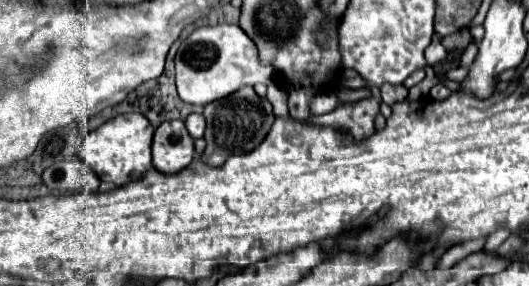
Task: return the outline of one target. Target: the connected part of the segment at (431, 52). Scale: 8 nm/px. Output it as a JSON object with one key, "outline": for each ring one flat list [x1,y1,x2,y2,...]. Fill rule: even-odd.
{"outline":[[434,34,432,43,430,43,430,47,426,47,424,55,426,55,426,61,428,61,428,65,436,65,438,61,442,61,442,59,446,57,446,49,442,47,441,38,438,34],[438,49,440,49,440,51,444,51,444,53,438,53]]}

